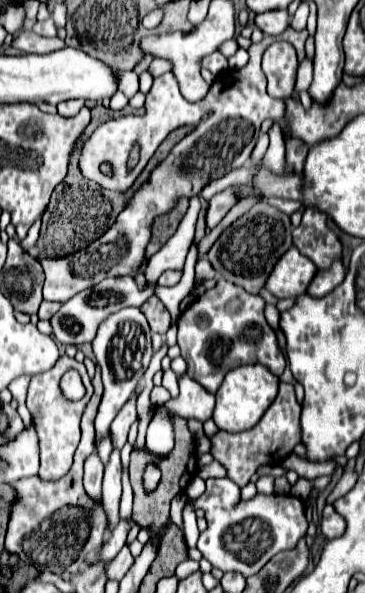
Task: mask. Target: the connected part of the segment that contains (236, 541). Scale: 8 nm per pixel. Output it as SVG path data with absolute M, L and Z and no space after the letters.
M261 495L241 501L233 509L207 511L207 529L197 541L203 557L221 571L237 571L243 577L255 575L273 555L293 549L307 533L305 503L293 495Z

